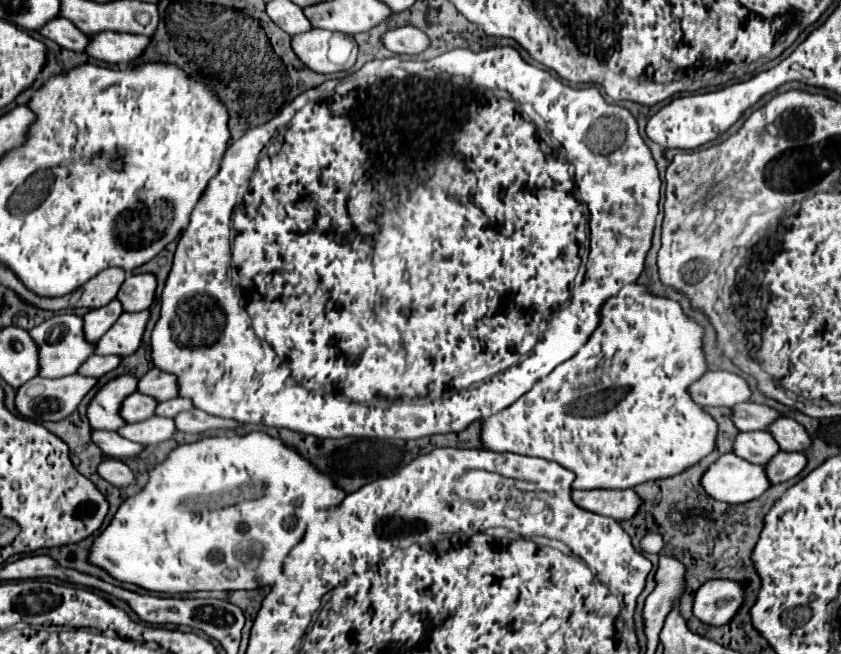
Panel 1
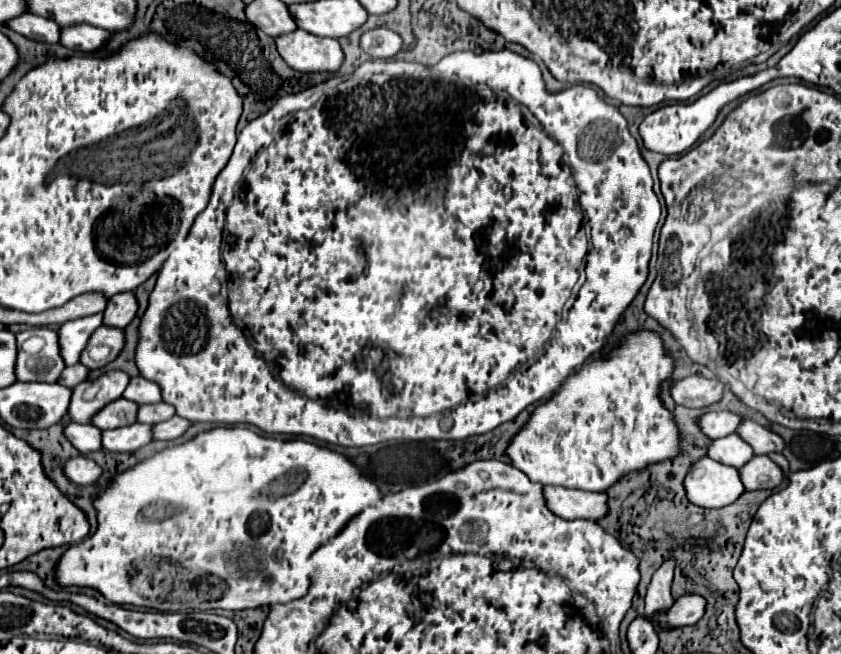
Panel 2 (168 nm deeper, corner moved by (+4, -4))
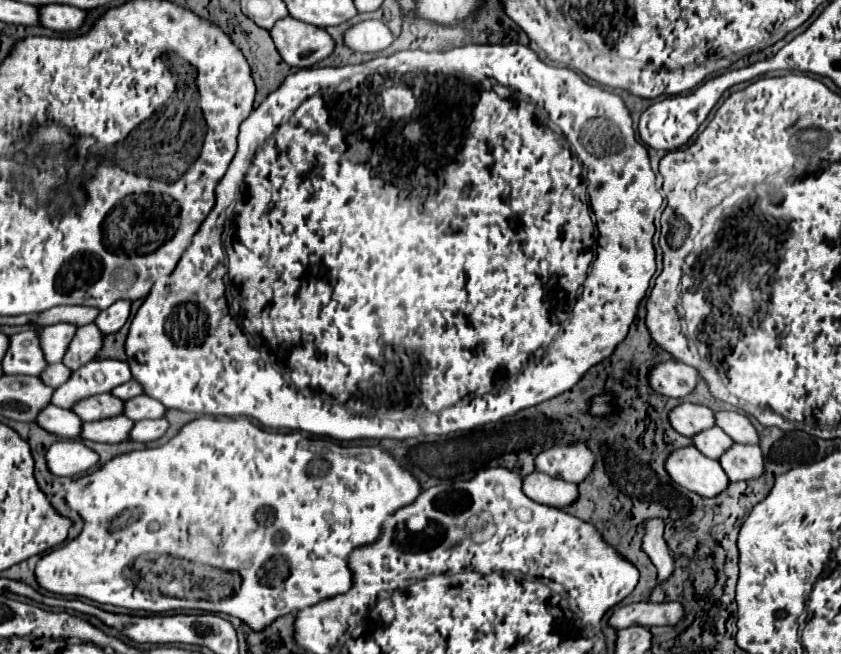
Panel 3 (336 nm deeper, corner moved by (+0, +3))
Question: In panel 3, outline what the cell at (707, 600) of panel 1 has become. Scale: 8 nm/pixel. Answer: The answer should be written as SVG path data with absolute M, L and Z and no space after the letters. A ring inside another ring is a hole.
M638 602L630 606L614 608L612 616L608 618L608 626L614 630L630 628L630 626L674 626L682 618L682 606L678 602L664 602L664 604L648 604Z

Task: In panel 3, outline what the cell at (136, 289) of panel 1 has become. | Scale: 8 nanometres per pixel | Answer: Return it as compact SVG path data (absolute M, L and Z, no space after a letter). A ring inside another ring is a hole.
M114 302L108 310L98 314L94 324L98 326L98 330L102 330L102 334L114 334L126 324L128 316L130 316L130 302Z

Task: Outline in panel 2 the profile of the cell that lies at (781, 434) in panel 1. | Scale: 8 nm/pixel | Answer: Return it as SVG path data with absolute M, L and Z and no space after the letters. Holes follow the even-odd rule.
M746 419L744 425L740 425L736 433L746 443L752 445L756 455L768 455L768 453L782 453L784 451L784 439L778 433L774 433L774 431L762 427L750 419Z

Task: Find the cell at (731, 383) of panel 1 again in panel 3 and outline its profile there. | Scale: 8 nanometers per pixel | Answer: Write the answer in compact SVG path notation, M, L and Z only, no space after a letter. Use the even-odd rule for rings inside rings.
M668 360L654 364L648 372L648 380L652 384L652 390L670 398L680 398L696 388L698 372L684 362Z

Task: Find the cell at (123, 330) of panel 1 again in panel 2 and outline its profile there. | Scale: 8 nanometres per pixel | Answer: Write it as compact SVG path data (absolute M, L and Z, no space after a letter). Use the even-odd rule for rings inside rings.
M102 325L90 337L86 349L82 351L80 363L90 369L104 367L120 355L122 347L124 347L124 329L110 329L108 325Z

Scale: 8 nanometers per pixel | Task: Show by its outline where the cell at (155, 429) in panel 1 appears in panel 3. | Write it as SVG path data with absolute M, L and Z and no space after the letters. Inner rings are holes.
M118 414L116 418L84 422L84 430L80 432L80 438L92 440L92 442L116 444L116 442L128 440L128 434L130 434L132 426L134 426L132 420L124 418L124 414Z

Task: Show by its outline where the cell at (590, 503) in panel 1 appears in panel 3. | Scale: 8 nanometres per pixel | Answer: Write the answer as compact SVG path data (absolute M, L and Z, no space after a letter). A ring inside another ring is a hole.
M534 470L524 476L524 494L538 504L566 506L578 498L578 486Z

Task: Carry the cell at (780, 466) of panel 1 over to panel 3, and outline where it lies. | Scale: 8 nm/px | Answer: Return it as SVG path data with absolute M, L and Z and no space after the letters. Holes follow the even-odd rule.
M732 444L726 454L720 456L720 466L728 474L730 482L752 480L764 472L764 456L758 446Z

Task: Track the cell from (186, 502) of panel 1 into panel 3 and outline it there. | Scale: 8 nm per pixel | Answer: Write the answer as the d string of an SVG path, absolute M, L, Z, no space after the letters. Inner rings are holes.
M204 416L204 418L196 418L196 420L190 420L188 424L184 424L180 428L180 432L172 440L168 440L164 446L120 454L120 456L104 462L92 474L84 474L84 476L76 478L72 482L72 486L66 490L66 504L82 518L82 522L84 522L82 532L72 542L58 546L58 548L50 550L48 554L44 554L40 558L40 562L36 564L34 576L36 576L36 582L40 584L40 588L44 588L52 594L58 594L58 596L78 596L78 598L88 598L88 600L94 600L100 604L120 606L126 610L136 610L136 612L142 610L142 612L160 614L160 612L188 610L188 608L192 608L192 604L189 602L186 605L188 600L180 600L180 598L156 598L156 596L136 588L134 584L126 582L126 578L124 578L126 564L130 564L132 560L136 560L140 554L146 554L146 552L170 554L174 558L184 558L184 560L198 560L198 564L218 566L222 570L230 570L230 572L238 574L238 578L240 578L240 586L234 586L232 596L220 598L220 602L210 602L210 612L236 616L246 626L250 626L250 630L260 632L284 614L296 614L304 608L316 606L322 600L334 598L336 594L346 594L352 588L352 570L348 568L348 554L360 546L368 546L368 544L376 542L376 538L380 536L384 518L388 518L396 510L412 504L420 492L422 492L420 480L412 472L404 470L400 466L400 462L396 462L396 458L382 446L340 446L332 440L306 436L302 431L275 432L250 422L248 418Z

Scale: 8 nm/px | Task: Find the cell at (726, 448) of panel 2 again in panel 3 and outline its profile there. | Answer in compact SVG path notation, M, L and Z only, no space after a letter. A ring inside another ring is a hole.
M712 426L708 430L702 430L700 434L692 436L692 444L708 458L718 460L720 454L724 454L734 442L732 438L728 438L718 426Z

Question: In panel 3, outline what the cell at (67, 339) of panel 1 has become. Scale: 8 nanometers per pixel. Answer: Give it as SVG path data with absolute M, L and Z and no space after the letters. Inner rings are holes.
M26 330L10 336L8 350L4 354L4 374L32 374L38 376L46 368L46 360L42 354L42 348L38 344L36 330ZM30 340L28 346L24 342Z

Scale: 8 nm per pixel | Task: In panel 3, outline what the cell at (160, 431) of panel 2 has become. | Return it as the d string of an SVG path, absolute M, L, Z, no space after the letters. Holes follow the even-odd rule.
M164 418L140 420L140 422L134 422L130 442L152 442L152 440L158 440L160 436L164 436L166 430L168 430L168 422Z

